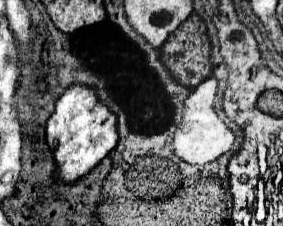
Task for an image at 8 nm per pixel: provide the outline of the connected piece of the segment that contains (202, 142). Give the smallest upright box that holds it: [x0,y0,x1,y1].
[172,77,234,165]

